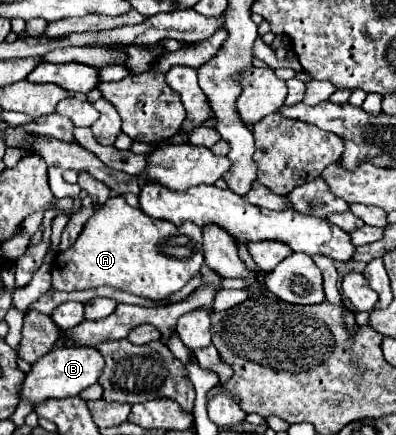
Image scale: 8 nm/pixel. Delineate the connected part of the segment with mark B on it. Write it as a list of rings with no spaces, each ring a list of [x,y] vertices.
[[[56,346],[52,352],[42,356],[32,364],[32,372],[26,374],[20,396],[30,400],[32,404],[38,404],[46,398],[68,398],[76,396],[88,386],[96,384],[100,378],[100,372],[104,370],[104,356],[100,356],[98,348],[84,346],[84,348],[62,348]]]

